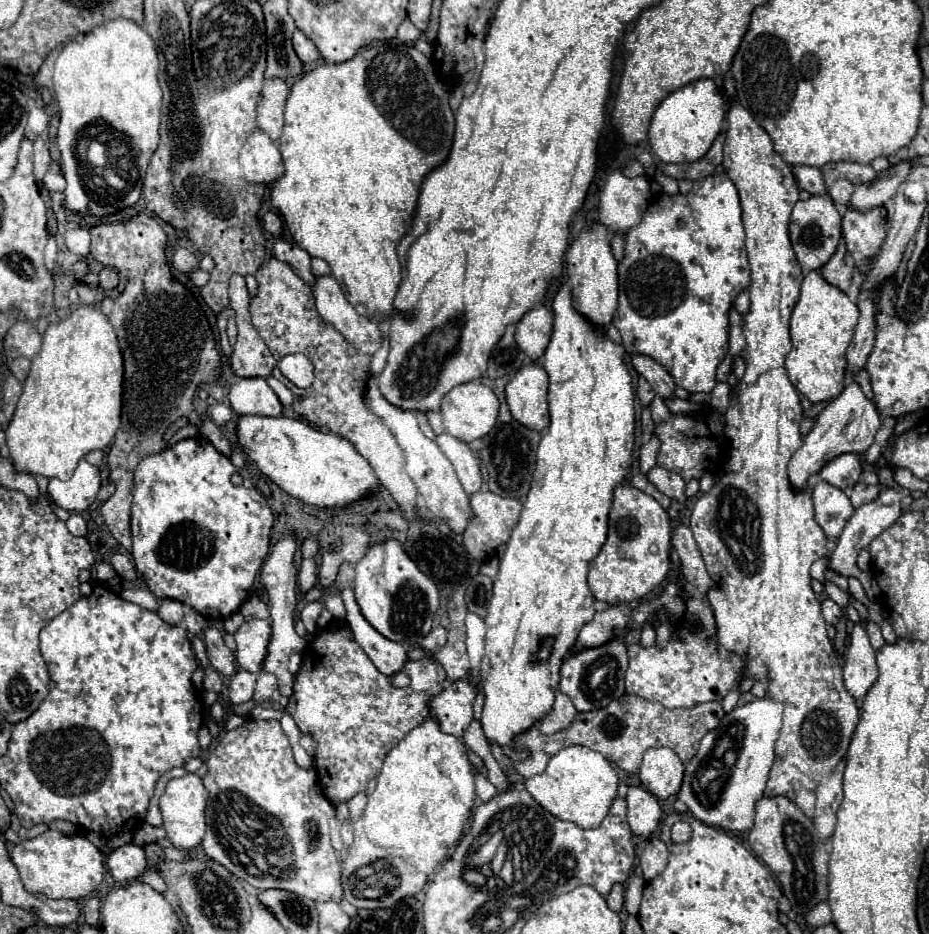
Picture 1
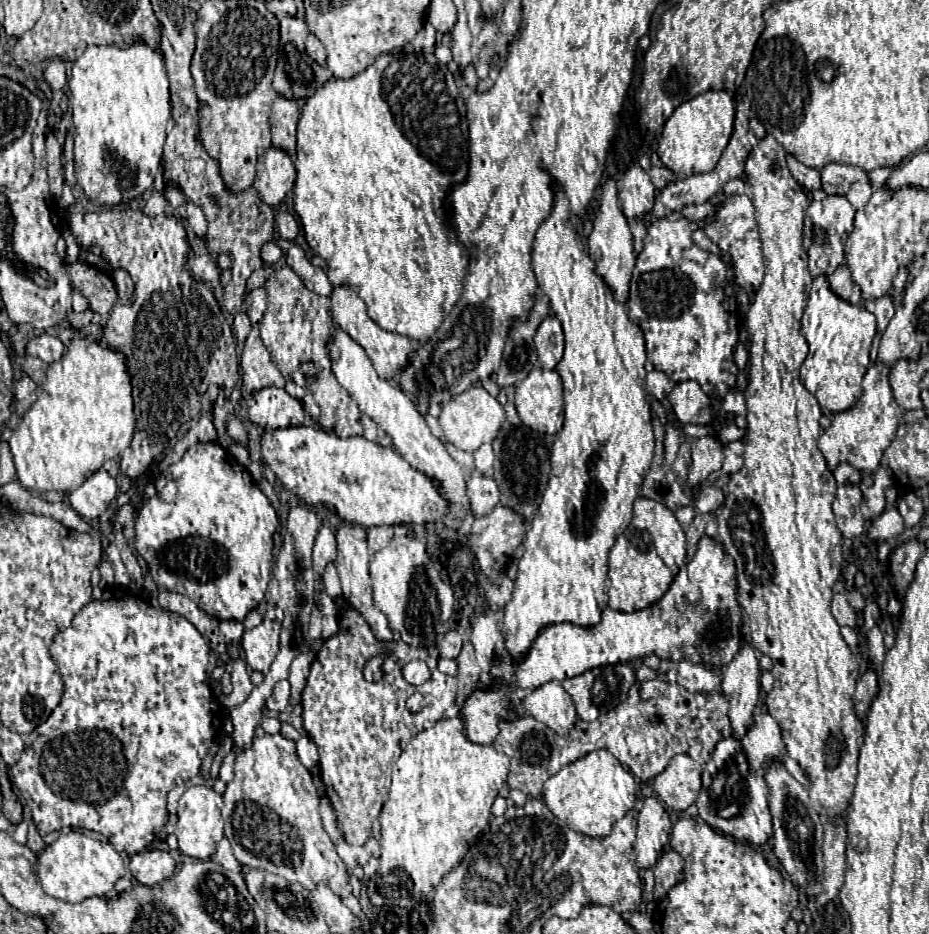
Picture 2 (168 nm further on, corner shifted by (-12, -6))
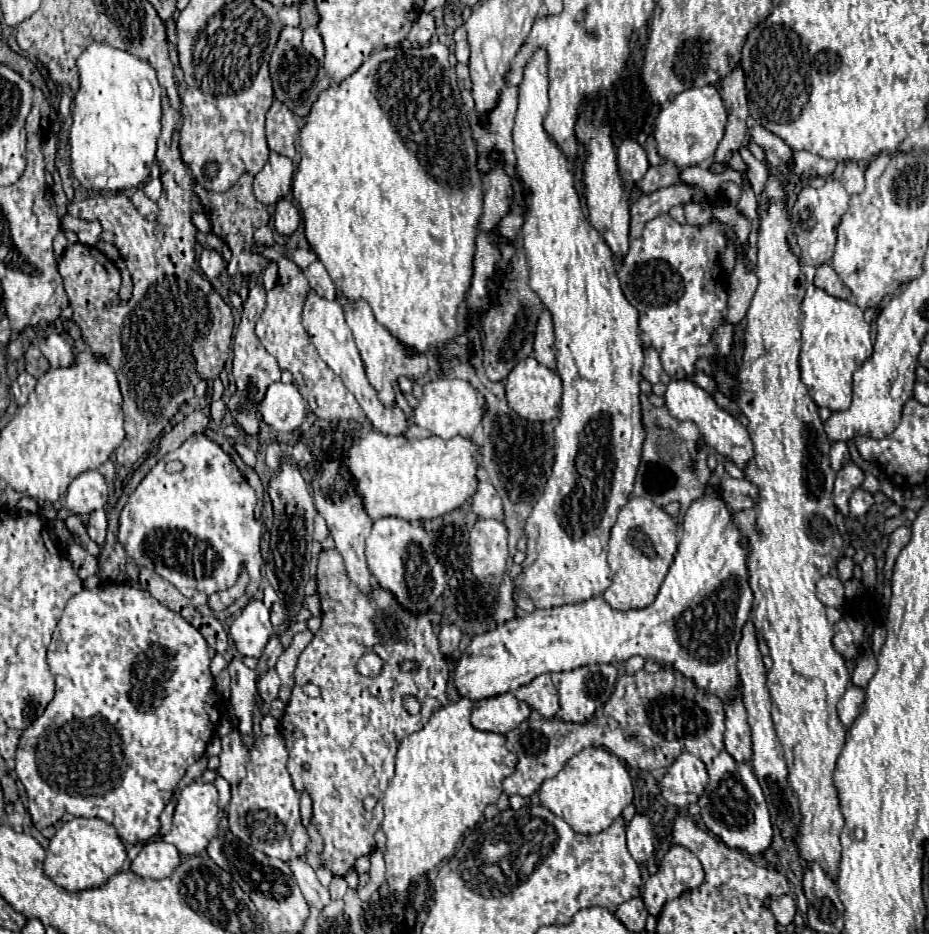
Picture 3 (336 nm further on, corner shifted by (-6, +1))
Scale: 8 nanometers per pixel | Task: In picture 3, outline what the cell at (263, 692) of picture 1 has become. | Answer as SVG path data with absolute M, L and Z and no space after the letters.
M269 668L267 672L263 672L259 676L257 690L259 690L259 696L263 700L263 706L269 708L269 704L277 698L277 692L279 692L279 676L277 676L275 668Z

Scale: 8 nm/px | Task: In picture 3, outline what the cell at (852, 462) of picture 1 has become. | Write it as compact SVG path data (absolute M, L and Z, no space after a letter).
M833 442L831 444L831 468L835 472L839 472L845 464L849 464L849 450L847 450L847 444L845 442Z

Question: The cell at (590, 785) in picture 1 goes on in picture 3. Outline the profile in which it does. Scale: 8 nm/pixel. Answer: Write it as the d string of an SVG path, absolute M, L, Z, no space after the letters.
M585 748L575 754L555 778L541 784L539 800L555 816L563 818L575 832L599 834L621 816L625 806L631 804L633 786L627 768L615 754L605 748Z

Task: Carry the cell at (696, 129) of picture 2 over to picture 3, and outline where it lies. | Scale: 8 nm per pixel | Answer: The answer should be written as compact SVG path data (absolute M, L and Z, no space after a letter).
M715 86L703 88L689 88L677 94L667 108L655 120L655 140L657 152L663 160L673 162L679 168L697 166L703 160L711 158L717 150L717 144L723 138L727 122L727 110L721 102L721 96Z

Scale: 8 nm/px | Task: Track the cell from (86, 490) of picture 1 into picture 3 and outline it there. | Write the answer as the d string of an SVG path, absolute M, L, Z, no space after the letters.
M87 470L77 476L65 496L65 506L77 516L87 516L93 510L101 510L107 504L109 492L103 476L97 470Z

